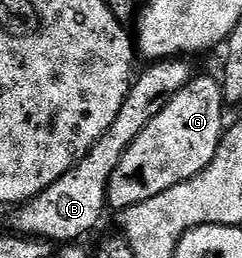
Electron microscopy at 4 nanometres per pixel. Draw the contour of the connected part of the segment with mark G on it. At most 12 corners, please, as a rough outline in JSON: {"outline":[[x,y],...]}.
{"outline":[[195,76],[136,135],[108,183],[124,211],[216,155],[224,98]]}

